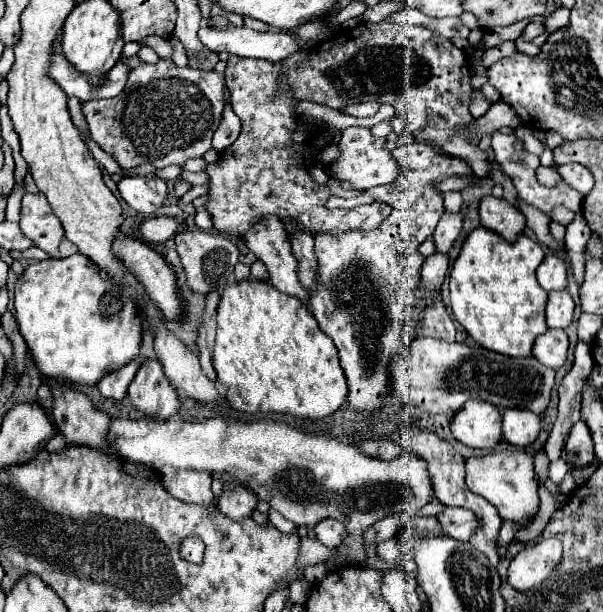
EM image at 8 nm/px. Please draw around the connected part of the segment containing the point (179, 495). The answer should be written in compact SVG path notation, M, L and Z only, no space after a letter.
M164 465L160 469L160 475L164 489L172 497L186 503L198 503L204 507L216 505L216 499L210 491L210 483L212 483L210 471L180 471Z

